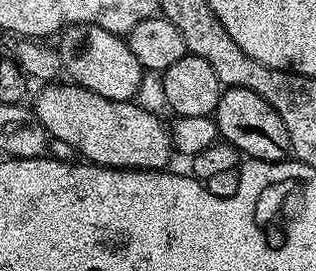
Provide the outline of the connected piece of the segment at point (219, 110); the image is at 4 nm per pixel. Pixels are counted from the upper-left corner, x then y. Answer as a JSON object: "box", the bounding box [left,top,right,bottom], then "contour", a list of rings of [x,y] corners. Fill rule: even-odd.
{"box":[213,88,291,160],"contour":[[[226,88],[213,114],[219,137],[252,160],[285,160],[291,155],[290,139],[280,114],[252,90]]]}

